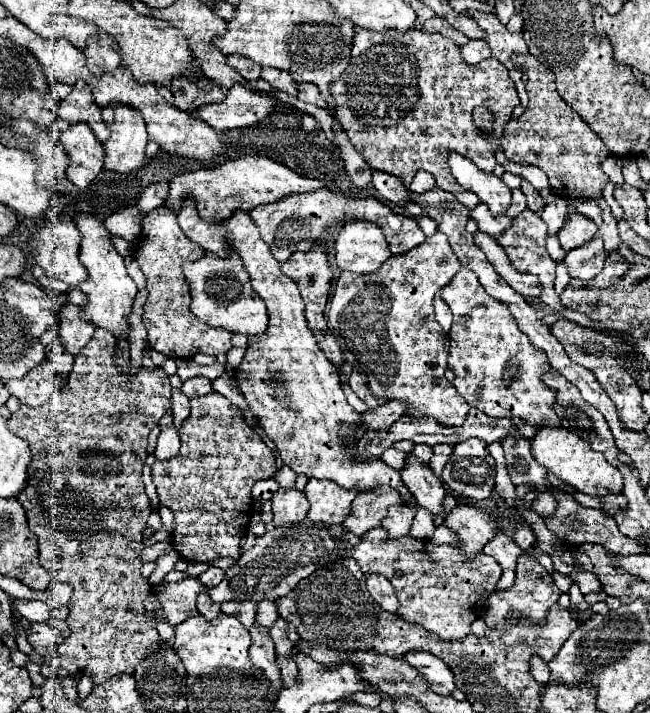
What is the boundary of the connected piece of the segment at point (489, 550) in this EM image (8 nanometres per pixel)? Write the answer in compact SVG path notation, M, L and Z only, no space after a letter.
M499 529L495 533L495 537L485 545L483 549L487 555L491 555L501 567L503 567L503 577L501 581L497 583L497 591L505 591L505 589L511 589L513 587L513 581L515 581L515 565L517 565L517 557L523 553L515 541L503 531Z

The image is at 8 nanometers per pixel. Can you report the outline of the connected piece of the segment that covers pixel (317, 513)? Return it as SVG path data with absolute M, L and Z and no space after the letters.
M309 479L303 493L311 505L307 517L325 525L341 525L351 511L351 501L357 497L355 489L347 491L333 481L321 479Z

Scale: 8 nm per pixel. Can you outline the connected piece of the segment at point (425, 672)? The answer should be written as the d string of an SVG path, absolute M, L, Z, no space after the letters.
M419 651L405 653L403 657L409 665L413 665L421 673L421 677L425 677L425 681L429 681L435 693L451 695L451 691L455 689L453 673L439 657L433 657L431 653L419 653Z

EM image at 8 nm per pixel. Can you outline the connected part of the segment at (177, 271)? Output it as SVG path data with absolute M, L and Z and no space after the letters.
M153 209L153 213L147 213L143 219L143 231L141 239L135 247L135 259L147 279L147 301L143 311L143 323L147 327L147 341L151 349L167 355L171 359L189 359L195 353L205 355L219 355L227 353L231 349L231 333L225 329L215 329L193 317L189 303L189 285L181 273L183 259L189 257L189 261L197 261L205 251L195 241L189 241L185 233L181 233L177 225L175 213L169 213L167 209Z

